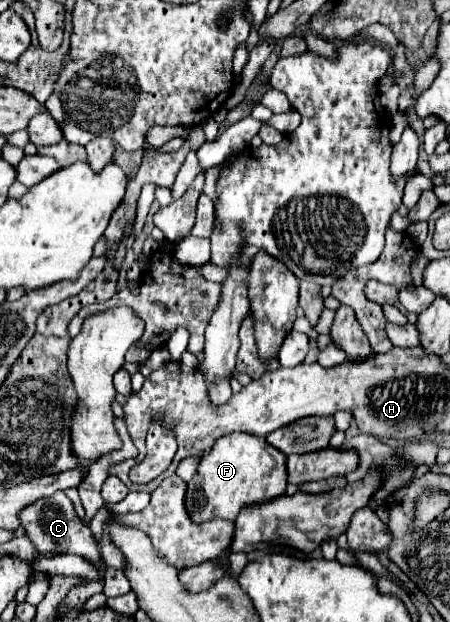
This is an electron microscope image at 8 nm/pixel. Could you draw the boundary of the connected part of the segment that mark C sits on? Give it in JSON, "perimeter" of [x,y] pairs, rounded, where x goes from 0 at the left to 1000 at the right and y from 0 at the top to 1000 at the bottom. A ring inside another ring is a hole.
{"perimeter":[[[122,791],[109,801],[82,804],[78,810],[51,817],[51,823],[42,826],[47,842],[60,852],[60,865],[73,871],[78,884],[100,894],[104,887],[131,887],[131,891],[171,891],[184,894],[198,907],[207,907],[216,916],[233,916],[233,907],[224,900],[220,891],[220,878],[211,871],[211,862],[202,855],[202,849],[171,830],[162,807],[140,794],[140,791]]]}

